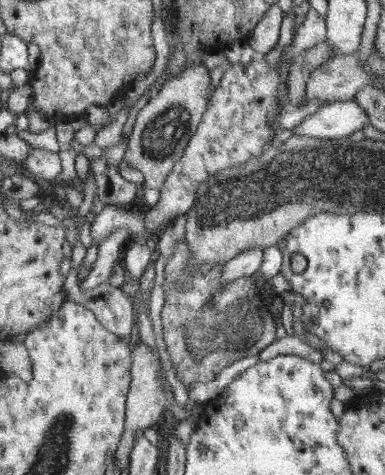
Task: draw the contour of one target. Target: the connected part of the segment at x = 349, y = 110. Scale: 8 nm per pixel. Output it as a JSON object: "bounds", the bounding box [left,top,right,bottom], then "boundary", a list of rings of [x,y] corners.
{"bounds":[293,100,369,139],"boundary":[[[356,100],[328,102],[294,127],[293,136],[340,139],[362,130],[369,123],[368,113]]]}

